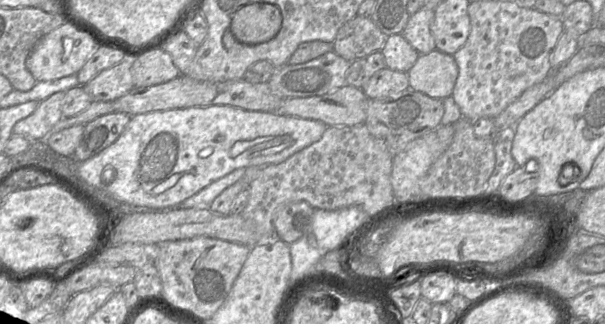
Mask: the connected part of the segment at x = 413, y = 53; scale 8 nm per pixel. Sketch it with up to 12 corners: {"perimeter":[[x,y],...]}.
{"perimeter":[[402,34],[388,36],[387,68],[405,73],[420,55]]}

